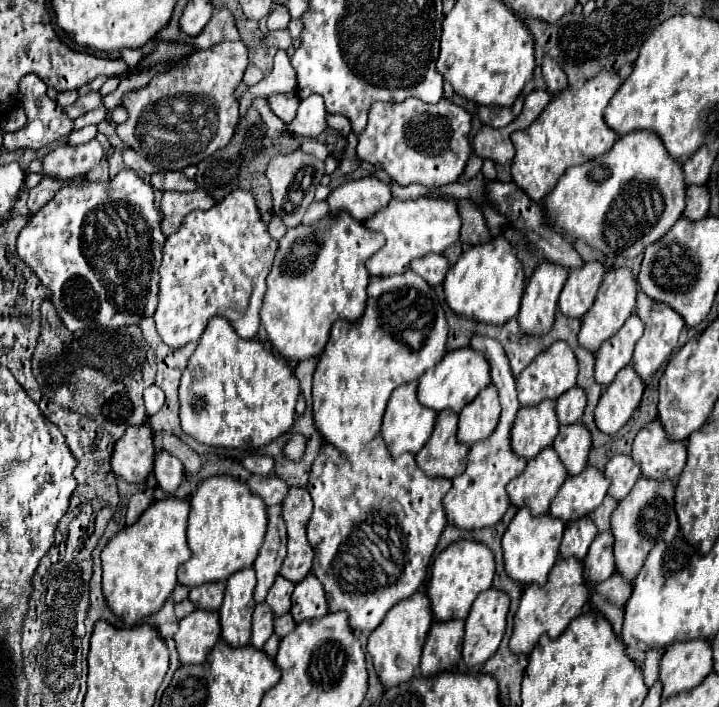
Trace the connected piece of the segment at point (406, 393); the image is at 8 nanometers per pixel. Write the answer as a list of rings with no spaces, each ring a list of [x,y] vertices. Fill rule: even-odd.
[[[409,382],[409,384],[403,384],[403,386],[395,388],[391,398],[389,398],[389,404],[385,408],[383,428],[381,428],[381,436],[387,444],[387,450],[393,456],[401,456],[403,452],[411,452],[411,454],[419,452],[433,432],[435,416],[437,416],[437,412],[433,412],[431,408],[425,408],[417,400],[417,382]]]

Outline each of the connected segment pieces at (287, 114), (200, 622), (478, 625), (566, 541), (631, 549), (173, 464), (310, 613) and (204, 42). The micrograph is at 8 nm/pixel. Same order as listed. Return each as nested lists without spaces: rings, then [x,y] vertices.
[[[293,92],[293,94],[273,94],[267,98],[271,110],[283,120],[283,122],[291,122],[297,114],[297,108],[299,108],[299,96]]]
[[[195,610],[179,622],[175,634],[177,654],[181,664],[203,664],[221,638],[219,614],[209,610]]]
[[[489,588],[477,596],[465,620],[463,662],[467,668],[483,664],[495,654],[505,634],[507,612],[509,596],[505,592]]]
[[[587,516],[569,524],[563,532],[559,556],[561,558],[571,558],[573,556],[577,560],[585,560],[587,550],[589,550],[595,536],[597,536],[597,528],[595,528],[593,520],[587,518]]]
[[[639,478],[633,490],[613,510],[611,534],[613,534],[615,568],[625,580],[633,582],[637,578],[637,572],[641,570],[645,556],[651,552],[655,544],[671,542],[675,538],[679,524],[677,524],[677,516],[673,508],[673,492],[675,492],[673,482]]]
[[[161,452],[155,458],[155,478],[157,484],[165,490],[165,492],[175,492],[177,486],[183,482],[185,478],[185,470],[181,460],[177,460],[175,456],[171,456],[169,452]]]
[[[313,574],[305,576],[305,580],[295,584],[291,602],[291,614],[297,624],[303,620],[319,620],[329,612],[323,586]]]
[[[227,8],[215,10],[211,22],[203,28],[203,32],[195,38],[195,48],[207,50],[225,40],[237,40],[239,32],[235,28],[235,18]]]

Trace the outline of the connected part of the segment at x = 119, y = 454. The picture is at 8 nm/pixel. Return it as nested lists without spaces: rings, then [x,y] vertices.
[[[147,424],[129,426],[115,444],[111,468],[123,480],[137,484],[151,474],[153,458],[155,458],[155,446],[151,428]]]

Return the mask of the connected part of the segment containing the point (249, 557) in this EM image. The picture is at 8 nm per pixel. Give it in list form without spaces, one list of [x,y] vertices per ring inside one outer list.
[[[211,476],[191,496],[189,546],[193,556],[179,568],[177,580],[187,588],[227,580],[233,572],[249,568],[257,558],[267,528],[267,508],[243,482],[231,476]]]

